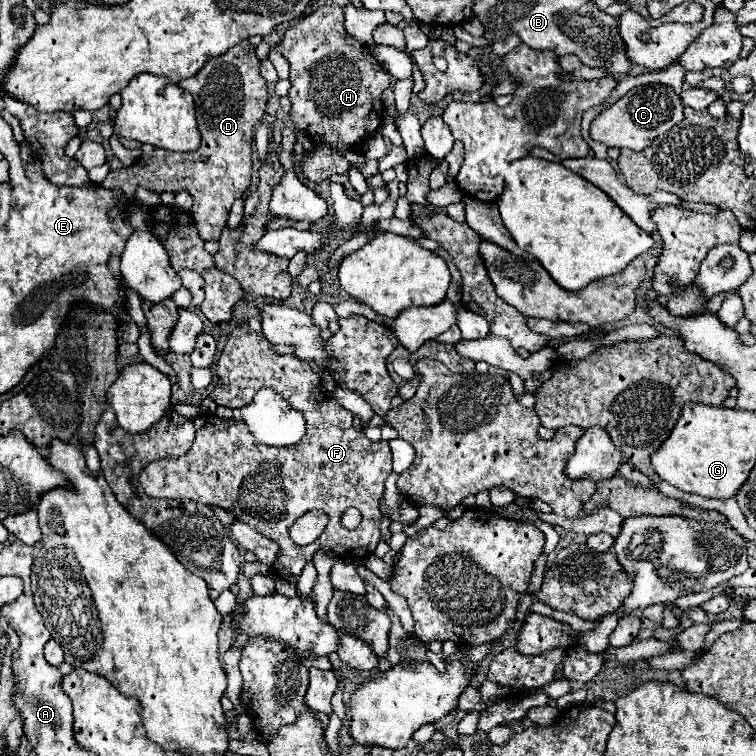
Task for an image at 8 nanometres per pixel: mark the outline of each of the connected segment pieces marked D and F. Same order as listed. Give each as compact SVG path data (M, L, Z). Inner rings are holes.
M244 40L226 54L210 58L198 74L178 82L178 86L194 96L198 130L202 132L200 148L196 152L168 152L156 148L152 154L142 154L130 168L112 170L102 182L104 188L118 190L118 204L110 210L110 218L116 218L124 204L136 200L136 188L140 186L158 196L164 192L186 190L194 198L192 220L200 238L218 240L226 226L232 202L250 186L254 126L264 116L268 84L260 76L260 60L254 54L254 46Z
M246 324L238 326L230 334L216 362L220 384L209 398L235 409L250 404L260 388L272 388L306 418L306 434L302 440L292 448L266 446L256 442L244 420L224 420L216 414L202 414L192 420L196 438L190 450L178 458L150 462L140 474L140 484L144 492L154 498L190 498L232 512L240 522L280 546L280 556L272 568L282 580L296 584L302 568L312 562L314 554L330 548L326 536L356 536L354 546L358 560L376 550L382 516L378 502L384 494L384 480L392 474L392 452L388 442L372 442L352 426L352 412L342 408L330 394L318 390L320 376L314 374L306 362L296 360L292 354L274 352L262 332L258 334L246 328ZM272 464L276 466L274 476ZM348 506L356 506L362 514L362 524L356 530L346 530L340 524L340 514ZM312 508L328 512L328 526L320 540L308 546L296 546L290 540L288 528Z

